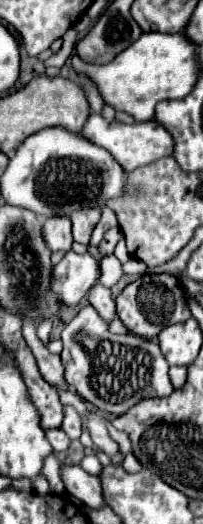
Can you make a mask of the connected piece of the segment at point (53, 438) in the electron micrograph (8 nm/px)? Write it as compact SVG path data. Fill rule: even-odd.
M46 429L44 433L46 433L46 439L50 441L50 445L52 445L52 449L54 449L56 453L68 449L70 439L66 437L66 433L64 433L62 429Z

